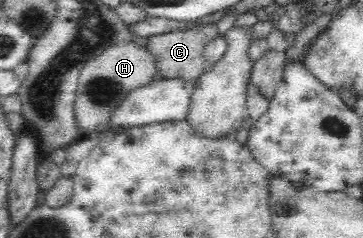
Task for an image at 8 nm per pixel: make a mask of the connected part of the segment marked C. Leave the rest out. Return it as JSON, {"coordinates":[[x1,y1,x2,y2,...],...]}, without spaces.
{"coordinates":[[196,22,186,28,149,37,146,47,156,56,156,67,164,78,184,78,186,82,194,84,208,68,203,58,205,45,218,35,216,22]]}

